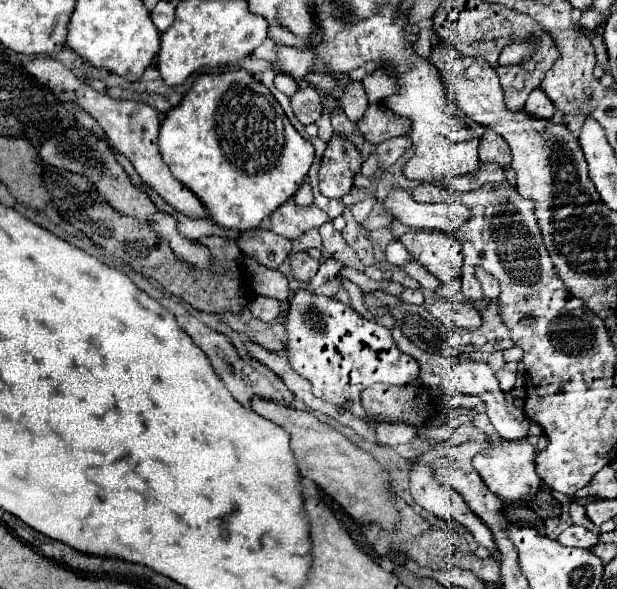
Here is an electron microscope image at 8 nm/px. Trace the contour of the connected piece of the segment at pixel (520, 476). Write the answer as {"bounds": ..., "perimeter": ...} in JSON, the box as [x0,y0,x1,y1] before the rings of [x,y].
{"bounds":[473,439,541,503],"perimeter":[[[499,439],[493,441],[489,447],[481,449],[475,455],[473,465],[479,471],[483,483],[489,487],[489,491],[503,497],[503,501],[527,503],[541,487],[541,479],[537,475],[537,465],[533,459],[535,459],[535,447],[529,439],[523,439],[521,443],[507,443],[505,439]]]}

